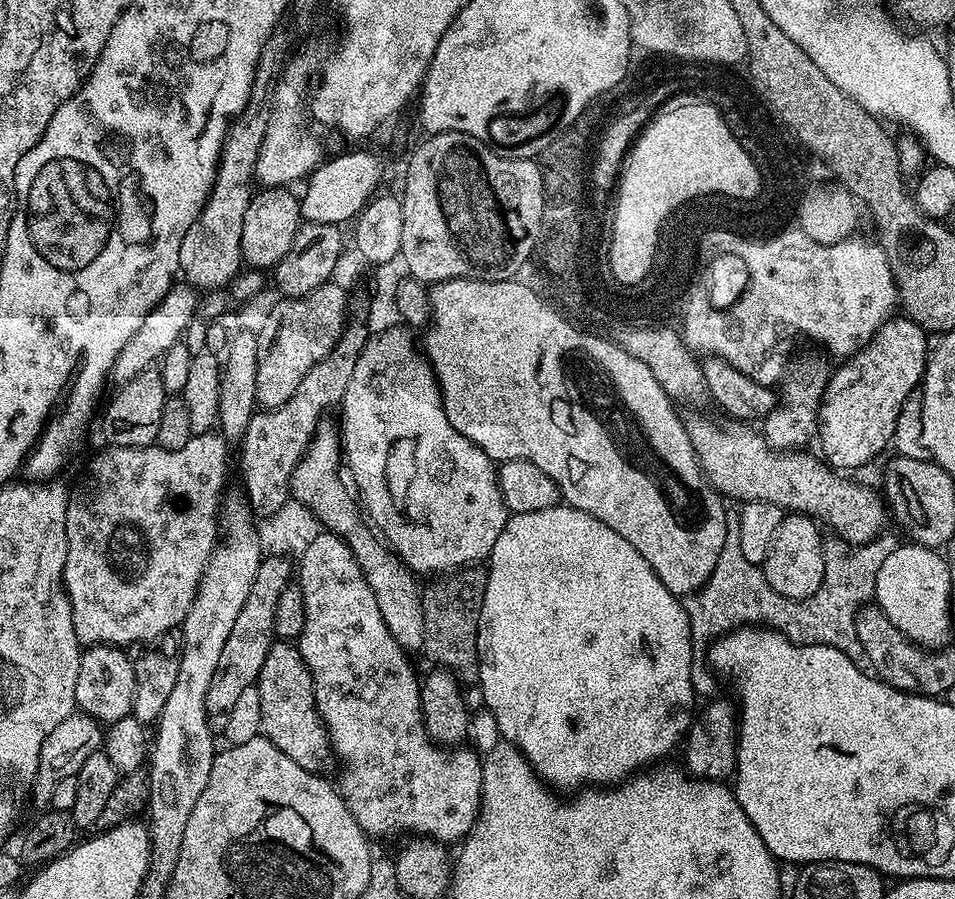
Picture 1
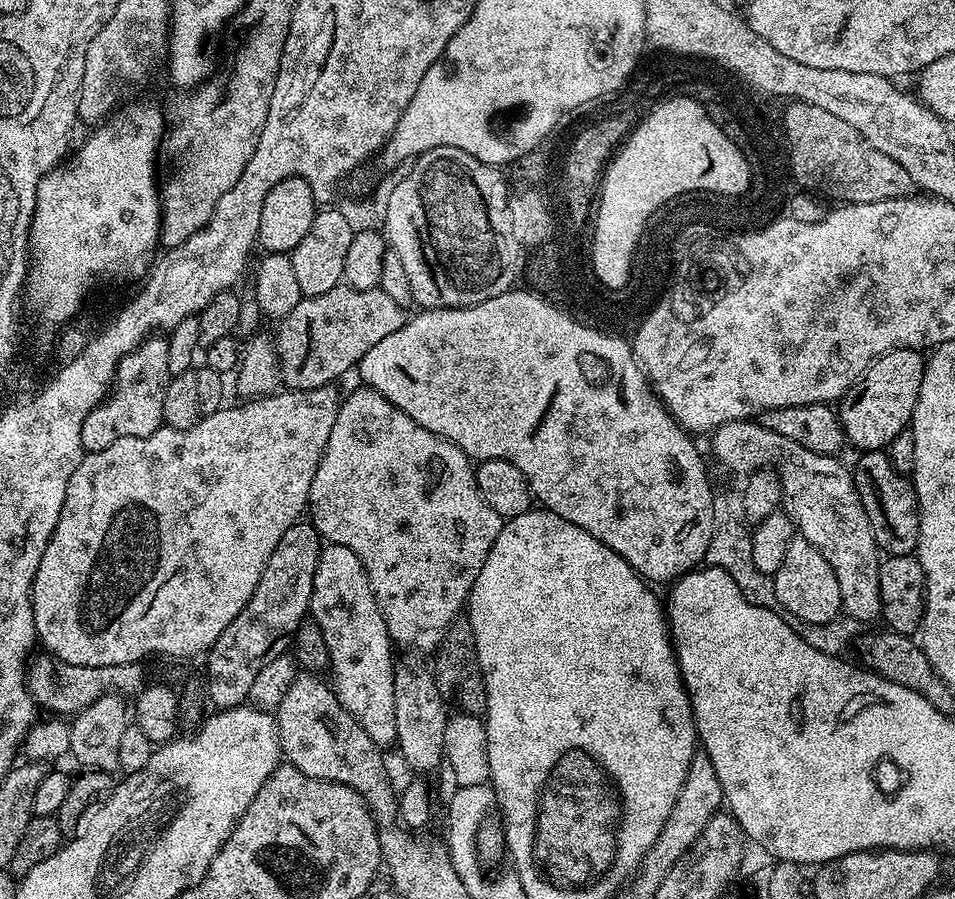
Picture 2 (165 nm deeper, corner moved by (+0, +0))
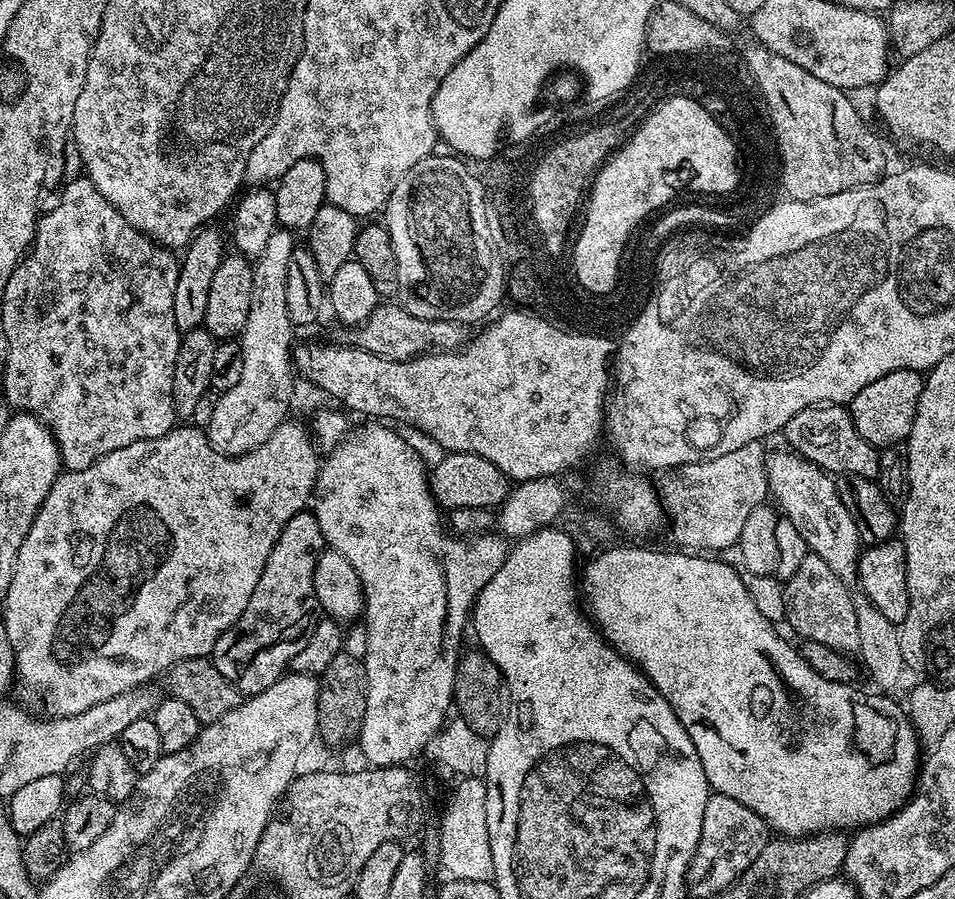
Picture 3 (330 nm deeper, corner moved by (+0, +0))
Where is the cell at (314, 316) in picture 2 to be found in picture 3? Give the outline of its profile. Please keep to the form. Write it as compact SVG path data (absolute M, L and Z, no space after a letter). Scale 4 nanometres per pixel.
M384 302L372 311L370 318L348 336L347 343L387 360L412 360L430 352L455 352L464 347L470 332L458 321L432 321L407 312L399 303Z

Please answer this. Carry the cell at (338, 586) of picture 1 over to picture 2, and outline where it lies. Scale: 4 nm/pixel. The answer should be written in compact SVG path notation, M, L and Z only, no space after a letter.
M325 543L321 547L318 570L314 574L310 616L321 628L322 638L326 642L326 650L329 652L328 663L330 671L332 670L330 687L336 693L338 702L342 702L345 710L360 723L362 730L366 730L366 734L370 734L370 738L375 744L395 745L394 678L396 674L394 663L392 664L394 645L388 636L386 622L380 613L380 607L376 601L376 595L372 592L366 570L362 566L358 554L354 554L354 550L330 543Z

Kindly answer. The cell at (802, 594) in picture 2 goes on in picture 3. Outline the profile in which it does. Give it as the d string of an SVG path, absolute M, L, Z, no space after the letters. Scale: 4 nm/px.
M809 554L802 558L798 570L782 588L782 616L804 640L822 642L835 651L852 654L859 646L858 619L855 614L856 601L849 585L834 574L822 558Z

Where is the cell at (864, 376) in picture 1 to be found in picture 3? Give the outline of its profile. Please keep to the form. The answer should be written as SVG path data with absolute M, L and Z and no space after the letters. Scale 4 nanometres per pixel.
M894 370L890 374L882 374L878 382L870 382L870 386L858 390L850 405L852 421L858 434L862 434L866 442L876 445L880 450L888 445L907 441L923 389L924 376L921 373L914 370Z

